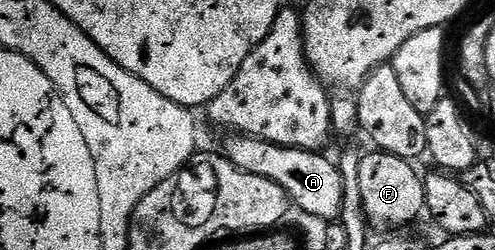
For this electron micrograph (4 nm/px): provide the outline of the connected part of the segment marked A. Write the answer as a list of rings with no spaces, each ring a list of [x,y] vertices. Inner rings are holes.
[[[236,132],[228,135],[225,142],[224,157],[243,172],[263,176],[289,194],[289,201],[294,207],[302,209],[305,214],[326,220],[337,220],[341,217],[343,204],[344,180],[341,178],[338,163],[332,158],[324,158],[324,153],[315,150],[300,150],[290,146],[271,144],[267,140],[252,138]]]

